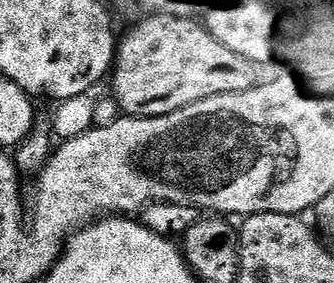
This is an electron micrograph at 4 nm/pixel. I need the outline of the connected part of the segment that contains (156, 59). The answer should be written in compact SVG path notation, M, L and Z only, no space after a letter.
M146 16L139 26L126 34L126 39L116 46L112 79L114 78L114 98L123 115L131 118L155 118L176 112L180 108L188 108L188 104L196 104L200 100L208 100L212 96L231 94L247 89L247 67L234 57L228 48L216 44L211 36L197 21L188 18L171 16Z

